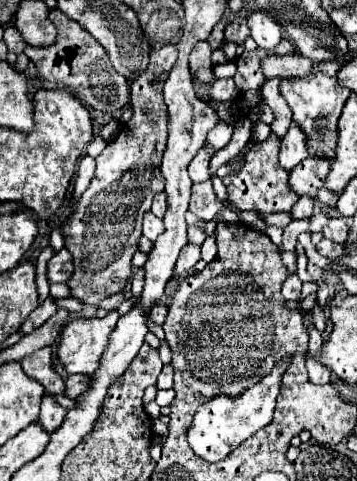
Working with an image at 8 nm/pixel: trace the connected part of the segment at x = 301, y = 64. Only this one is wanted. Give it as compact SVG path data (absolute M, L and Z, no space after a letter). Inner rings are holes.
M298 52L286 56L266 56L262 60L262 74L266 80L272 78L290 78L290 76L306 76L312 68L312 62Z

